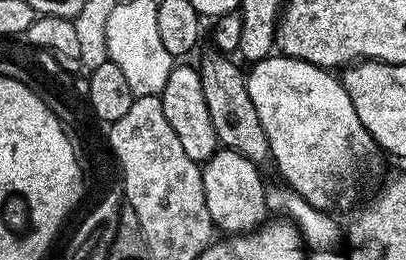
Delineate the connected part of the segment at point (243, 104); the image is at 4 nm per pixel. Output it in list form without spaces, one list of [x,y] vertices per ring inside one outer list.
[[[213,52],[210,58],[199,62],[203,96],[207,99],[207,112],[211,112],[211,124],[215,124],[215,136],[224,149],[239,152],[239,156],[247,156],[247,160],[258,164],[268,163],[267,132],[263,132],[259,112],[255,112],[255,104],[251,104],[251,96],[247,96],[245,74],[233,60],[220,52]]]

